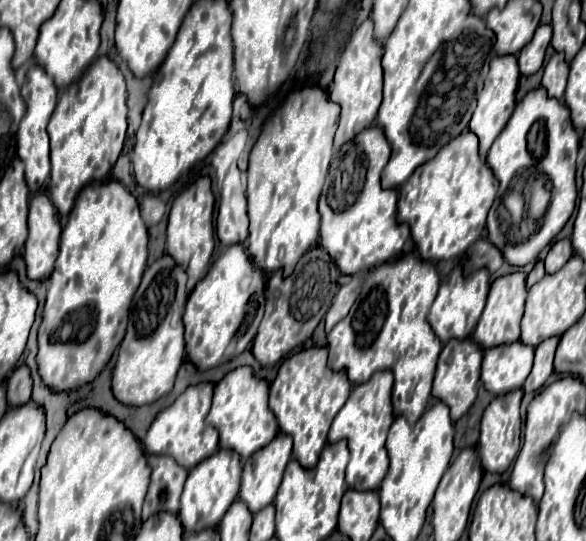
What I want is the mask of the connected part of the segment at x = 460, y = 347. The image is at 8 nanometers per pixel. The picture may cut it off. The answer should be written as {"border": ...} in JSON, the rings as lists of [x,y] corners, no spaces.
{"border":[[[472,339],[464,341],[448,341],[440,353],[438,367],[436,367],[436,377],[434,377],[434,387],[432,395],[434,399],[442,401],[450,409],[450,419],[456,423],[462,415],[468,413],[472,403],[478,397],[478,381],[480,381],[480,365],[482,365],[484,351],[480,345],[476,345]]]}

